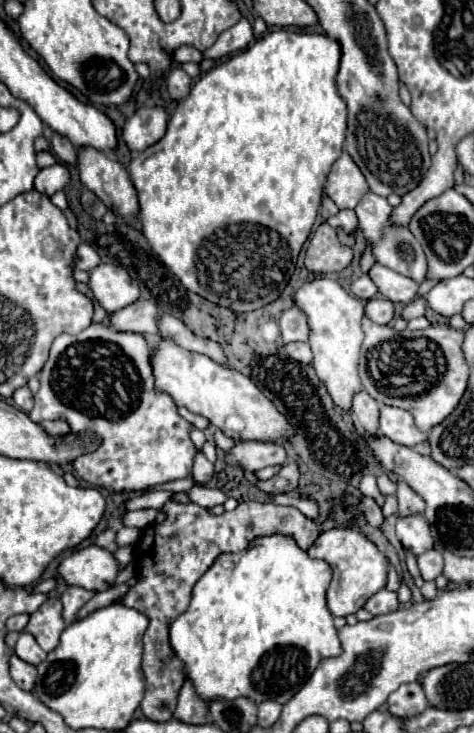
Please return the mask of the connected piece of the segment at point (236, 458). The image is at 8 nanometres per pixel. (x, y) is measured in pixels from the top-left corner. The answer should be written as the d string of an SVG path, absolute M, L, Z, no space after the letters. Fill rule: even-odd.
M244 441L226 453L228 465L242 467L246 471L264 469L268 465L286 465L286 449L280 443Z

